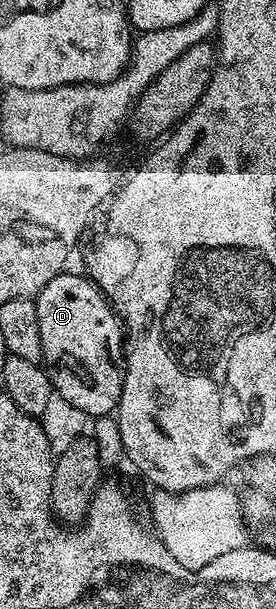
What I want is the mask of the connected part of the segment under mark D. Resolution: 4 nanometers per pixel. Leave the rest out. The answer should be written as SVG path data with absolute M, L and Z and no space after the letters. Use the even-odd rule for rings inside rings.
M63 272L48 280L44 288L34 298L36 320L40 320L40 344L42 362L53 386L53 393L63 397L68 404L80 408L81 412L93 416L113 415L118 409L122 395L122 385L126 375L126 355L124 349L124 326L105 294L89 277Z

